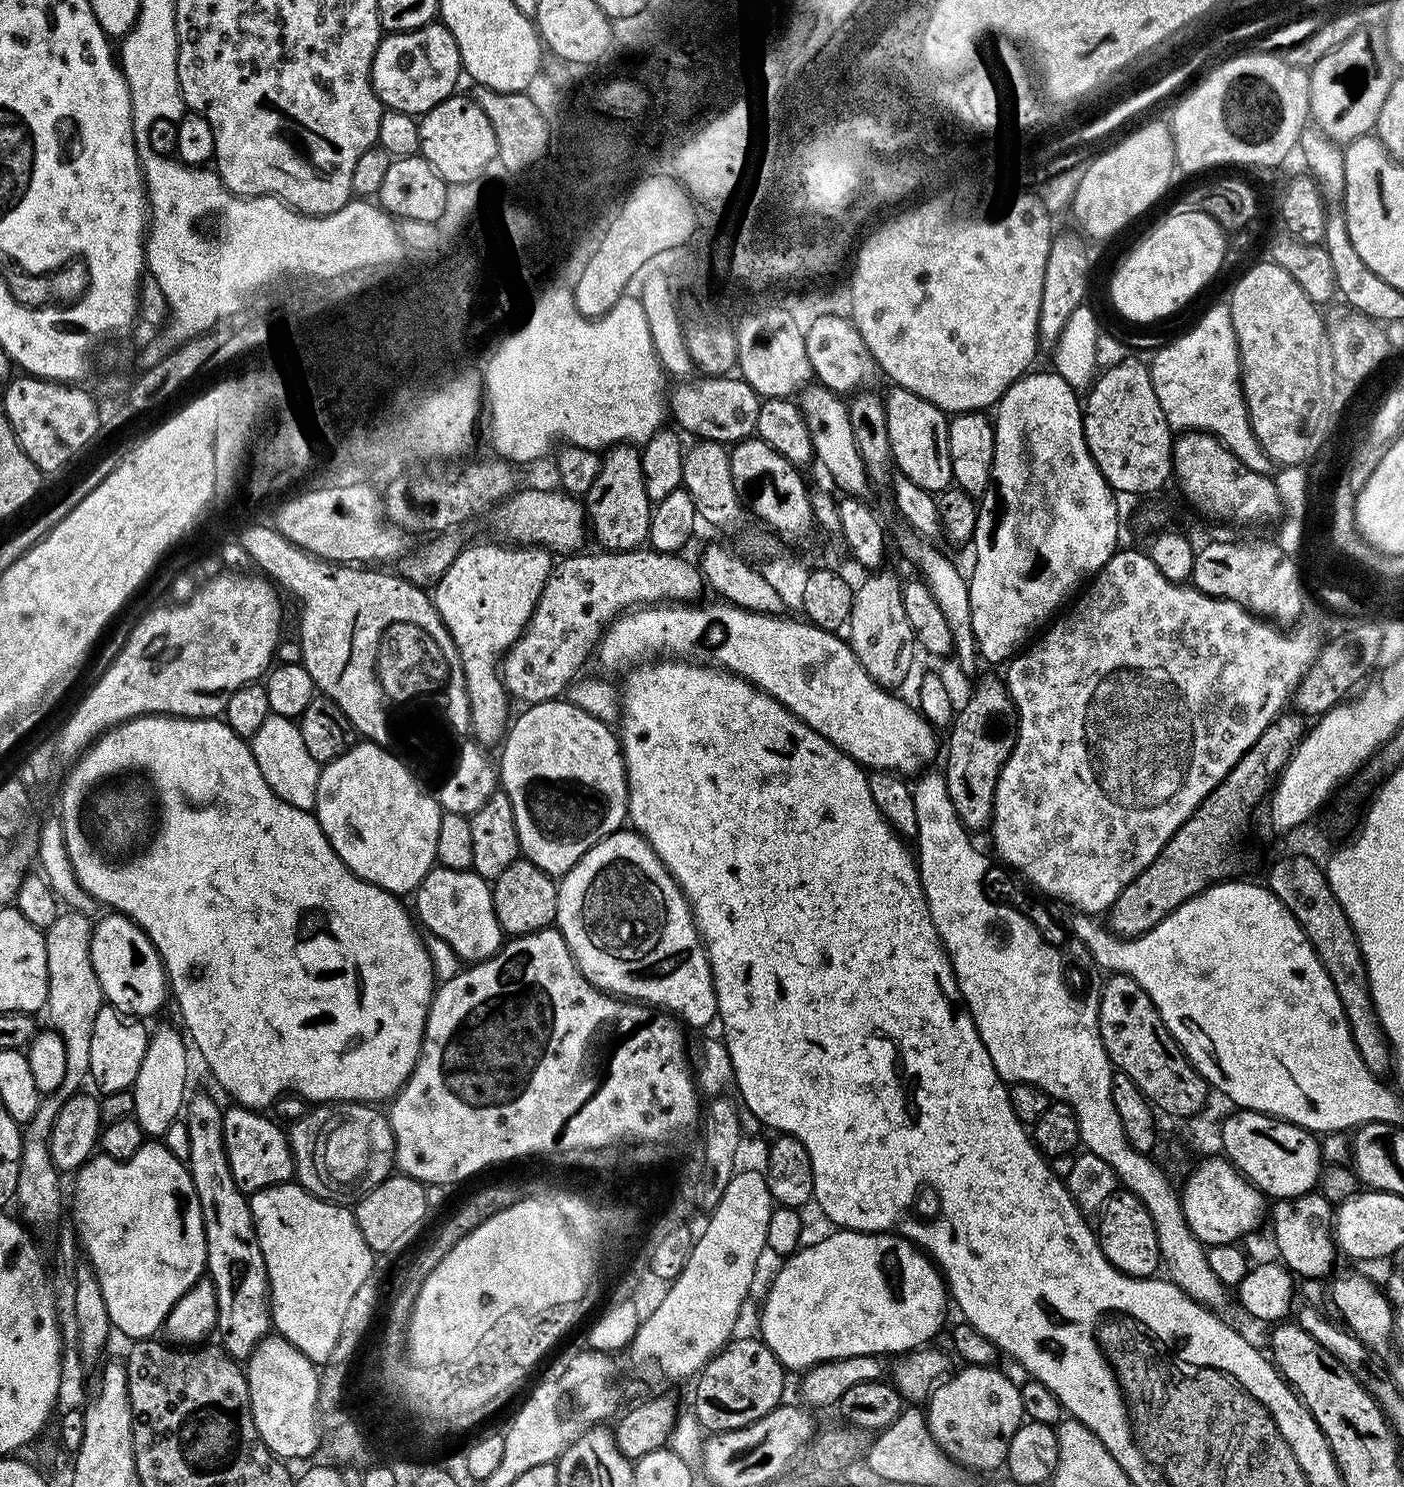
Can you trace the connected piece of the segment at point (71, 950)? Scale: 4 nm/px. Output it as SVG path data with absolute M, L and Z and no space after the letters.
M61 911L44 932L48 975L46 1013L52 1019L51 1027L60 1035L62 1042L66 1042L66 1078L62 1078L62 1086L58 1086L58 1090L47 1093L41 1099L34 1118L22 1128L24 1145L14 1200L17 1205L20 1203L19 1219L32 1230L48 1228L60 1216L62 1176L54 1166L48 1143L58 1110L62 1110L64 1103L81 1091L80 1083L89 1079L90 1034L94 1034L94 1018L98 1018L98 1010L106 1004L98 974L94 974L94 962L90 962L92 926L93 921L87 920L80 912Z

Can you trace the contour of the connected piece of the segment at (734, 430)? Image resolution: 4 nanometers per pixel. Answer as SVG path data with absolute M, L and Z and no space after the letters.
M722 375L701 377L696 384L682 382L668 396L668 410L688 432L695 432L699 439L716 443L733 444L749 439L756 430L762 403L751 386L738 376Z

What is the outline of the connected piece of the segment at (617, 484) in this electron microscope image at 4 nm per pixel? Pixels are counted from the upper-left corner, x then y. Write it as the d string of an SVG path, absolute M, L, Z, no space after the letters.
M613 446L603 453L600 461L600 472L594 478L587 496L582 503L586 513L590 532L596 535L601 549L610 552L631 552L643 545L648 538L648 523L652 517L653 501L649 500L644 488L643 468L640 465L641 453L632 446Z

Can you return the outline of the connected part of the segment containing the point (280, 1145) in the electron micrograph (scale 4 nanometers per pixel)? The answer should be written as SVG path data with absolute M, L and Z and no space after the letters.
M232 1106L224 1112L224 1150L233 1178L245 1194L293 1179L292 1149L288 1146L285 1129L275 1119L259 1111Z

